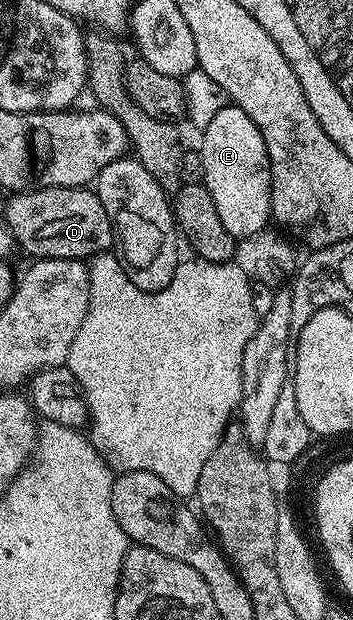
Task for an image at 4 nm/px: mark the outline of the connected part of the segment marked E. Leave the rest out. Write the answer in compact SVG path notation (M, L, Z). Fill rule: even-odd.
M227 104L212 116L212 124L201 131L202 182L216 204L216 213L224 228L236 240L250 238L254 233L267 229L270 213L270 157L260 136L260 128L252 124L248 112Z

